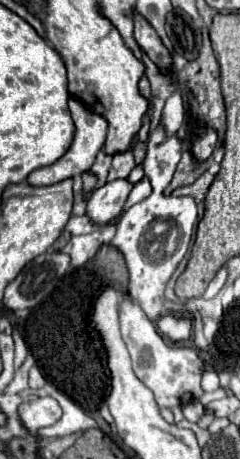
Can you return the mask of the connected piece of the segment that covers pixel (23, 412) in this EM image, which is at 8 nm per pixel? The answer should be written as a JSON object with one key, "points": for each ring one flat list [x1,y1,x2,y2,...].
{"points":[[48,396,46,398,34,398,34,400,20,404,18,414,20,414,22,426,30,434,36,434,40,428,46,428,46,426,52,426,58,422,60,406,54,398,48,398]]}

